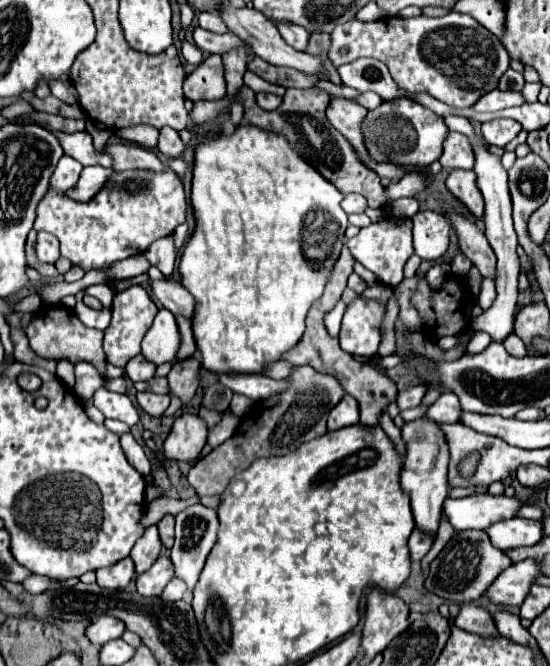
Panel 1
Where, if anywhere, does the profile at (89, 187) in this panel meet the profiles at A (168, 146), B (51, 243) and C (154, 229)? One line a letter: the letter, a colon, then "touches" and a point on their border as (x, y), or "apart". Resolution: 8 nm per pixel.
A: apart
B: apart
C: touches (91, 197)

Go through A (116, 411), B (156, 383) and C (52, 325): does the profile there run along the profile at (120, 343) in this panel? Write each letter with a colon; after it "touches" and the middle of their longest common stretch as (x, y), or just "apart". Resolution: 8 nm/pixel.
A: apart
B: apart
C: touches (102, 347)

